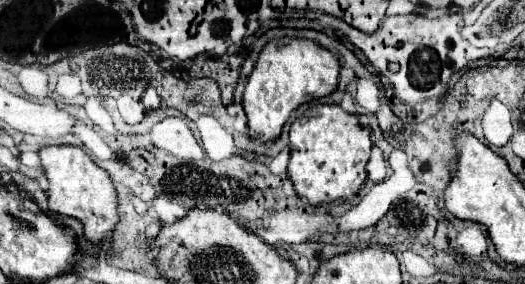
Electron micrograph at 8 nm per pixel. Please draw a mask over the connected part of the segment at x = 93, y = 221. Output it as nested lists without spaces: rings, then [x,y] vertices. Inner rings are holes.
[[[47,146],[39,152],[45,176],[49,180],[49,210],[77,218],[83,224],[85,238],[97,248],[103,250],[105,240],[113,234],[119,214],[117,214],[117,192],[109,174],[99,168],[83,148],[77,146]]]

